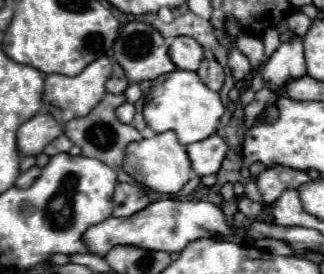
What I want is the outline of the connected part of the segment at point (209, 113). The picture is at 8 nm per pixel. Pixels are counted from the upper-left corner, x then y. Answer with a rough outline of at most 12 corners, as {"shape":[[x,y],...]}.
{"shape":[[196,72],[152,82],[142,108],[180,144],[216,132],[224,104]]}

